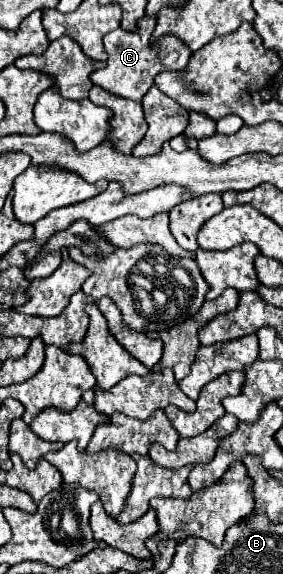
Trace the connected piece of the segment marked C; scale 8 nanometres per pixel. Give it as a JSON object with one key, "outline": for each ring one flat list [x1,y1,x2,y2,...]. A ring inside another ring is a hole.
{"outline":[[144,16,138,22,138,30,134,30,134,32,116,28,110,34,106,34,104,48,108,52,108,62,106,62,106,68,94,70,94,74,90,76,92,82,116,96,140,102,144,98,144,94,148,92,148,88,154,84,156,74,166,72,166,70,186,68,186,64,192,56,192,50,186,44,182,44,178,38,168,36,168,34,158,38,158,42,152,42,154,24,156,24,156,16]]}

